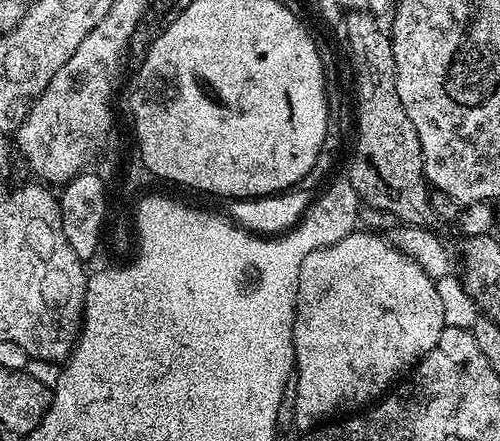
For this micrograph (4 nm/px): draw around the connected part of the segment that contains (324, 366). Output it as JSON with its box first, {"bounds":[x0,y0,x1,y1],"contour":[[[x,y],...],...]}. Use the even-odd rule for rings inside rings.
{"bounds":[292,232,445,424],"contour":[[[353,232],[338,240],[338,244],[330,244],[310,252],[306,260],[302,260],[302,272],[298,272],[298,296],[296,297],[296,323],[294,324],[294,336],[292,347],[296,353],[294,373],[297,376],[297,404],[296,417],[302,423],[316,424],[327,414],[335,412],[339,406],[360,406],[367,407],[377,400],[385,397],[388,385],[409,368],[415,367],[417,361],[429,354],[438,344],[438,336],[445,328],[442,300],[439,299],[436,291],[436,282],[422,269],[419,264],[413,262],[399,250],[391,241],[379,238],[376,234],[360,234]]]}

